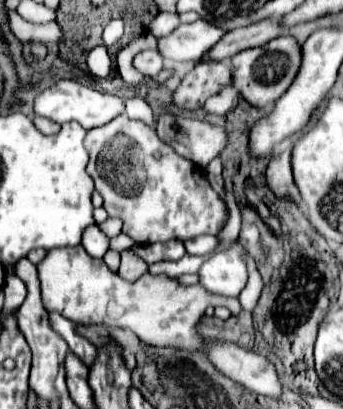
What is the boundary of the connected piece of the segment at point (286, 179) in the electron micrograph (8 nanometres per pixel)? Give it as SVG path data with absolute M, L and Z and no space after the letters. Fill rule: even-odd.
M286 150L280 158L274 158L270 164L268 164L268 170L266 170L266 180L268 180L268 186L272 188L274 194L280 194L280 196L286 196L294 202L298 202L298 192L294 190L292 186L292 168L290 168L290 150Z

